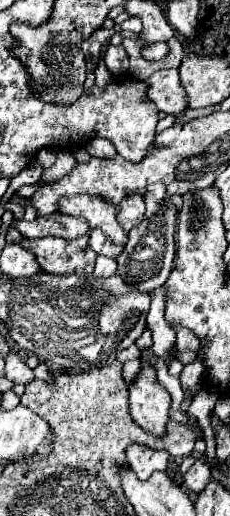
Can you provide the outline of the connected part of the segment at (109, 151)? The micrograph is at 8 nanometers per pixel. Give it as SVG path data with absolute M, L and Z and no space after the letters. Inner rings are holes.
M91 139L85 149L87 149L89 155L101 157L101 159L113 159L117 155L115 147L107 139Z

